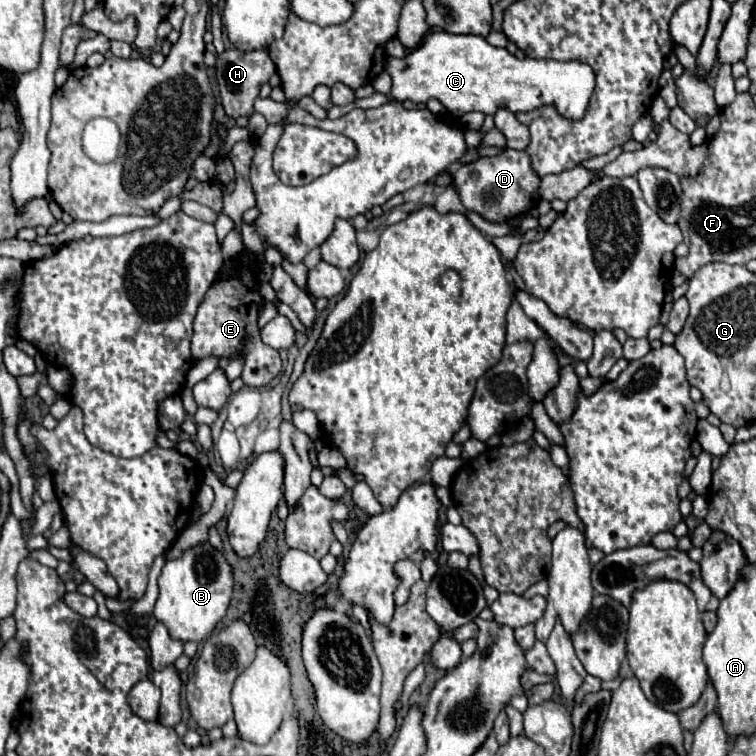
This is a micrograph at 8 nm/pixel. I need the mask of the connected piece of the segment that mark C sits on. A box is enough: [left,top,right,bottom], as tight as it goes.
[385,30,595,118]

